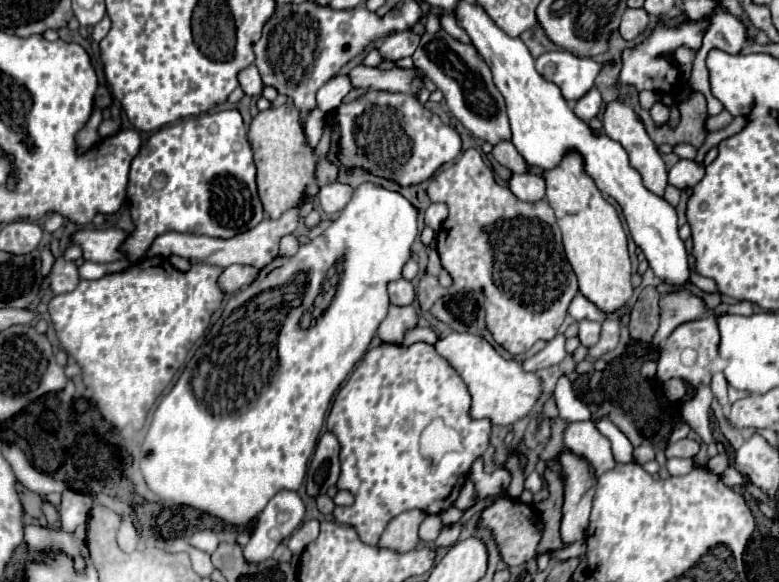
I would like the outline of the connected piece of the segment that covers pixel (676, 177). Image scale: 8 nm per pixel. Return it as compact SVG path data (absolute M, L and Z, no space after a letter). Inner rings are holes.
M680 159L670 171L668 171L668 183L678 189L688 189L694 187L696 183L702 181L704 175L704 165L688 159Z

